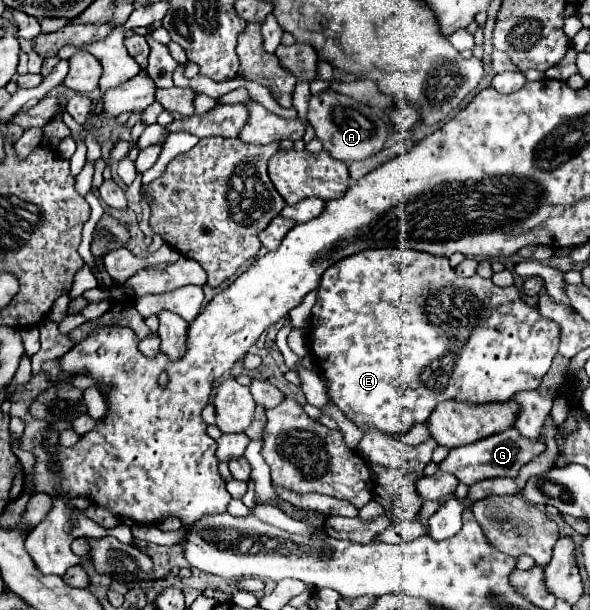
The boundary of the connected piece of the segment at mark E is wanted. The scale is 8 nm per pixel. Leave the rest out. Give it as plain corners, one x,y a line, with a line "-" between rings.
368,248
362,252
356,252
348,258
342,258
340,262
332,264
322,280
320,280
320,292
318,292
318,302
312,308
312,318
310,318
310,334
308,334
308,346
322,370
322,376
326,378
328,384
328,394
332,402
358,426
368,426
374,428
386,436
404,436
414,424
426,422
430,412
436,408
438,402
456,398
462,402
472,402
472,404
484,404
484,402
506,402
510,400
516,392
522,390
536,390
542,376
548,372
554,356
558,354
558,344
560,344
560,328
556,322
544,318
536,308
528,306
520,292
510,286
510,288
500,288
496,286
490,278
462,278
454,272
446,256
434,256
428,252
418,252
418,250
400,250
400,248

